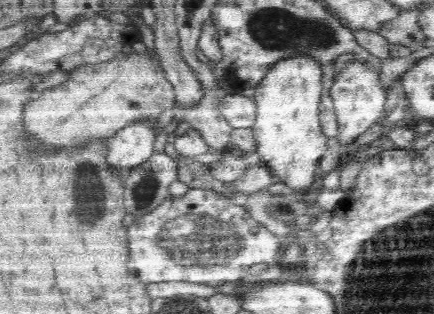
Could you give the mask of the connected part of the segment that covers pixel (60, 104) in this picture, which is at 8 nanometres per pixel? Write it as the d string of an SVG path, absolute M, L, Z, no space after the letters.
M148 51L144 54L132 52L131 55L121 53L102 64L76 66L76 70L68 73L70 82L66 82L54 90L44 90L38 100L30 102L24 108L26 130L44 146L68 148L68 146L86 144L88 140L106 140L110 136L114 137L116 132L120 128L124 128L126 124L130 126L134 122L155 122L162 112L172 109L176 97L174 87L166 80L155 52L153 54L154 57L150 57Z

